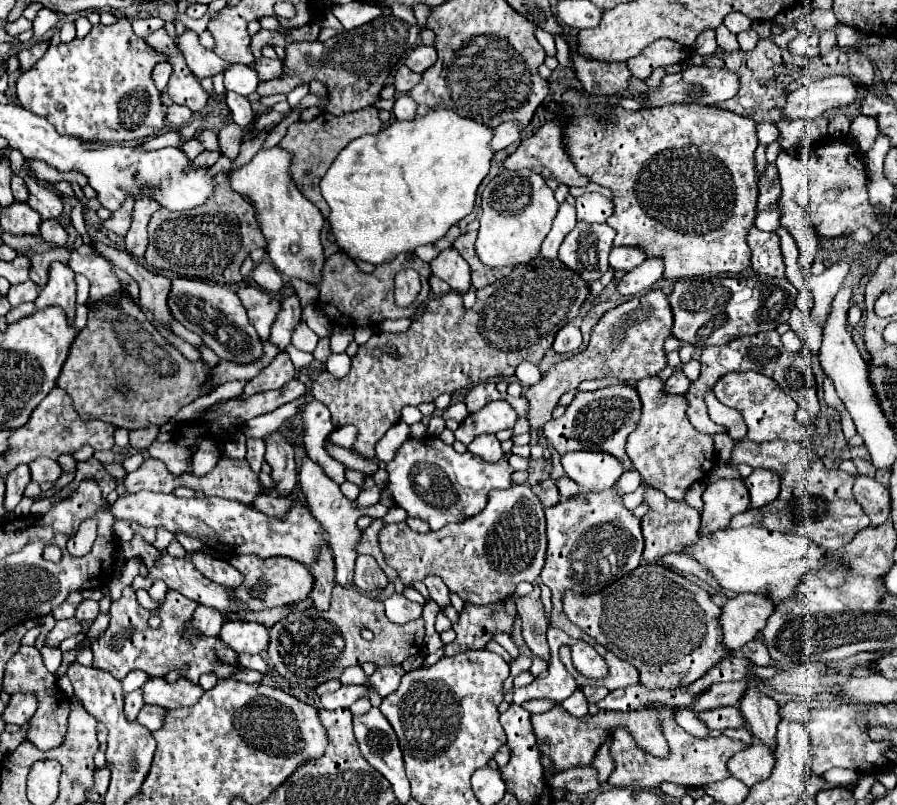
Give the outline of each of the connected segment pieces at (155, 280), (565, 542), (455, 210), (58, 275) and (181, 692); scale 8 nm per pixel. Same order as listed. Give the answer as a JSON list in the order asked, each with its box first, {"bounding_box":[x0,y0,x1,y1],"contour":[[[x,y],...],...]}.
[{"bounding_box":[95,243,175,331],"contour":[[[95,243],[95,247],[99,253],[103,253],[105,259],[115,263],[123,271],[127,271],[139,283],[139,287],[141,287],[139,305],[143,309],[149,309],[153,319],[171,331],[171,319],[175,319],[167,305],[169,291],[171,291],[171,279],[151,273],[149,269],[143,267],[143,263],[133,259],[127,251],[117,251],[115,247],[107,247],[103,243]]]},{"bounding_box":[541,489,643,691],"contour":[[[617,489],[601,491],[601,493],[581,493],[573,499],[561,499],[557,505],[545,509],[547,517],[547,559],[541,571],[541,581],[551,589],[553,615],[551,627],[563,629],[573,639],[583,639],[591,643],[597,653],[611,667],[611,675],[595,681],[595,685],[605,685],[609,691],[619,687],[629,687],[639,683],[639,673],[605,647],[595,643],[585,631],[581,631],[575,623],[565,619],[561,611],[561,597],[565,589],[573,591],[601,591],[609,583],[621,579],[625,573],[633,571],[641,563],[643,555],[643,535],[641,535],[641,519],[633,515],[631,509],[623,505],[623,495],[617,495]]]},{"bounding_box":[321,107,493,265],"contour":[[[433,107],[425,117],[395,121],[377,135],[363,135],[351,141],[321,179],[321,195],[331,207],[329,229],[339,251],[351,259],[381,265],[399,253],[415,251],[419,245],[441,239],[451,225],[459,223],[475,207],[477,187],[489,173],[493,157],[489,149],[491,137],[493,131],[489,127],[445,111],[443,107]]]},{"bounding_box":[35,263,75,325],"contour":[[[53,263],[49,269],[49,281],[41,289],[35,305],[37,309],[61,307],[67,315],[69,325],[75,321],[75,281],[73,271],[63,263]]]},{"bounding_box":[143,677,203,709],"contour":[[[161,677],[147,679],[143,685],[143,699],[147,705],[159,705],[165,709],[177,709],[177,707],[189,707],[199,701],[203,695],[203,689],[199,685],[193,685],[189,679],[181,677],[175,683],[165,683]]]}]

